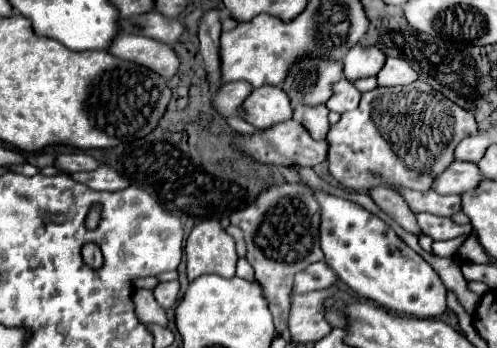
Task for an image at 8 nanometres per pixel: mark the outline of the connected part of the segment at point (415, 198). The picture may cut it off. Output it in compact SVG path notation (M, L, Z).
M398 186L392 188L402 194L402 198L410 206L410 210L414 210L414 214L430 212L436 216L452 216L454 212L460 212L460 196L442 196L434 194L434 190L422 194L416 190L398 190Z

